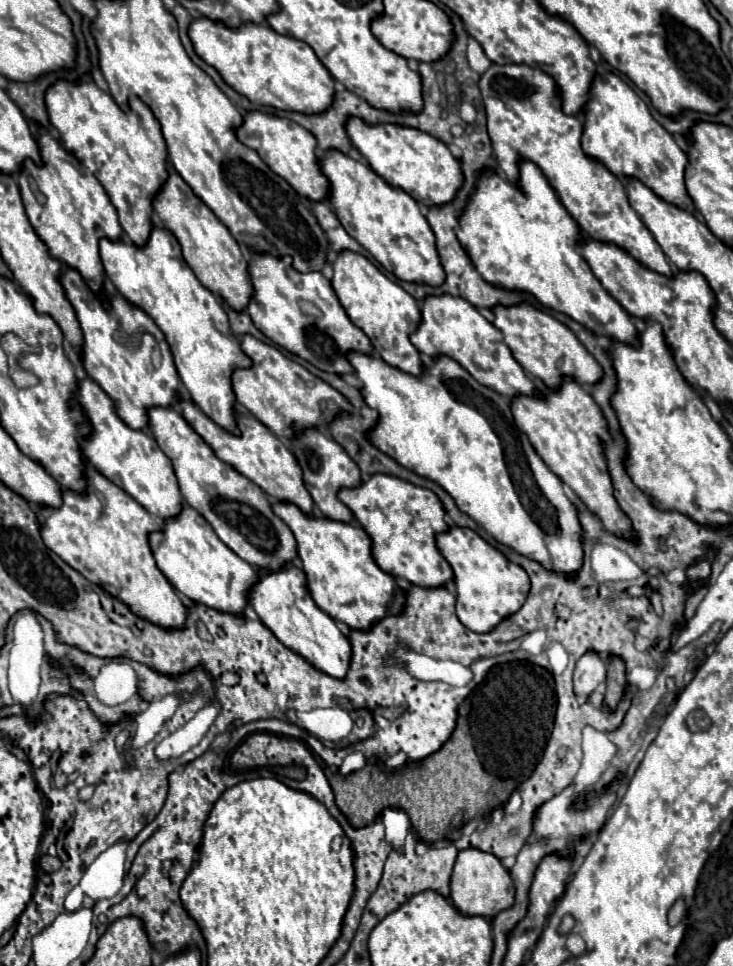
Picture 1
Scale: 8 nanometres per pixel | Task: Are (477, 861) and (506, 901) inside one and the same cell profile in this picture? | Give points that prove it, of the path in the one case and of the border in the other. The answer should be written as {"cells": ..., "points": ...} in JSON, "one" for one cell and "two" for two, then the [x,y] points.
{"cells":"one","points":[[492,881]]}

